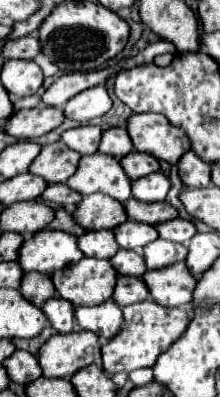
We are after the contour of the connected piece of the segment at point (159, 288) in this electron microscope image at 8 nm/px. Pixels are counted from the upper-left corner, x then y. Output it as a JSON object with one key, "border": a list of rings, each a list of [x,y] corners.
{"border":[[[183,261],[169,265],[169,269],[145,271],[143,279],[153,301],[163,307],[181,307],[193,299],[195,279]]]}

